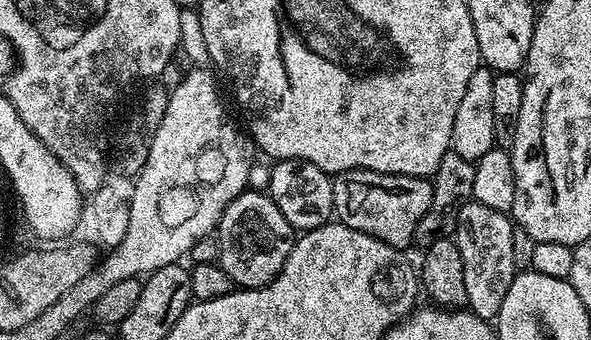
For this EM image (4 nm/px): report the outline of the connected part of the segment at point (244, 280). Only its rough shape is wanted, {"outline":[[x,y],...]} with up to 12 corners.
{"outline":[[267,192],[224,209],[218,264],[233,286],[260,289],[298,233]]}

